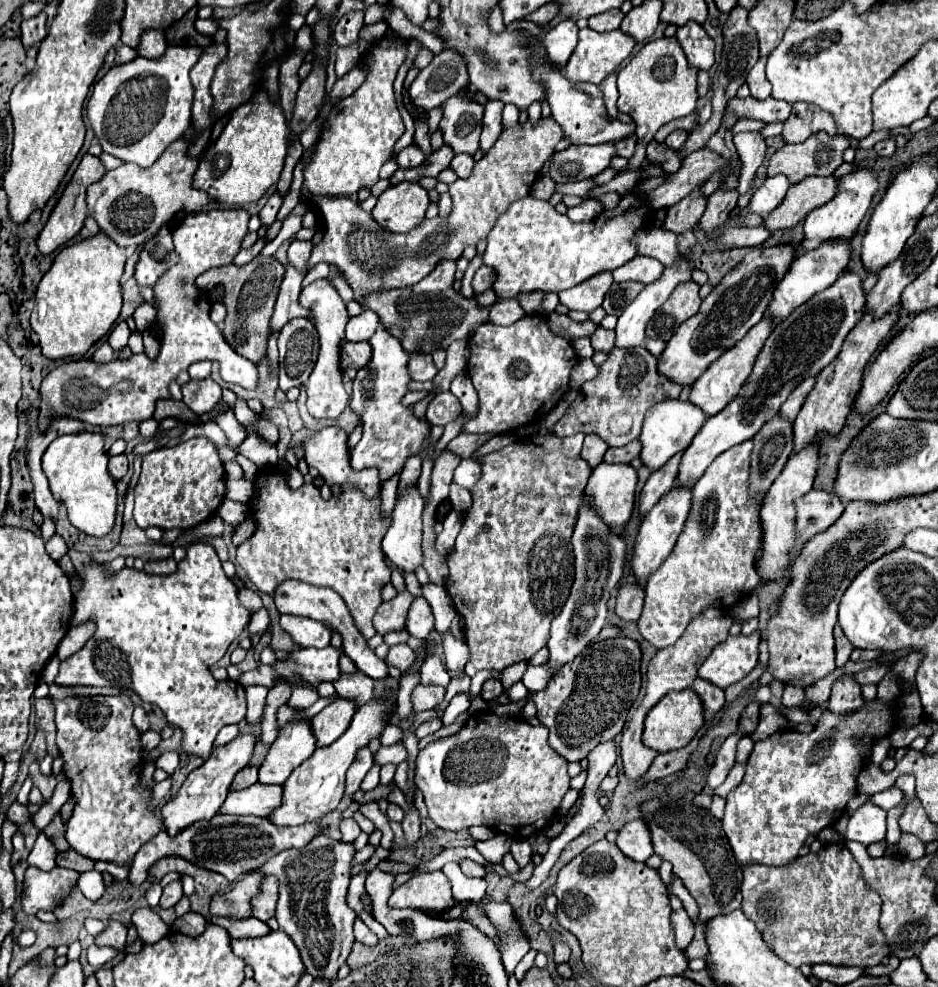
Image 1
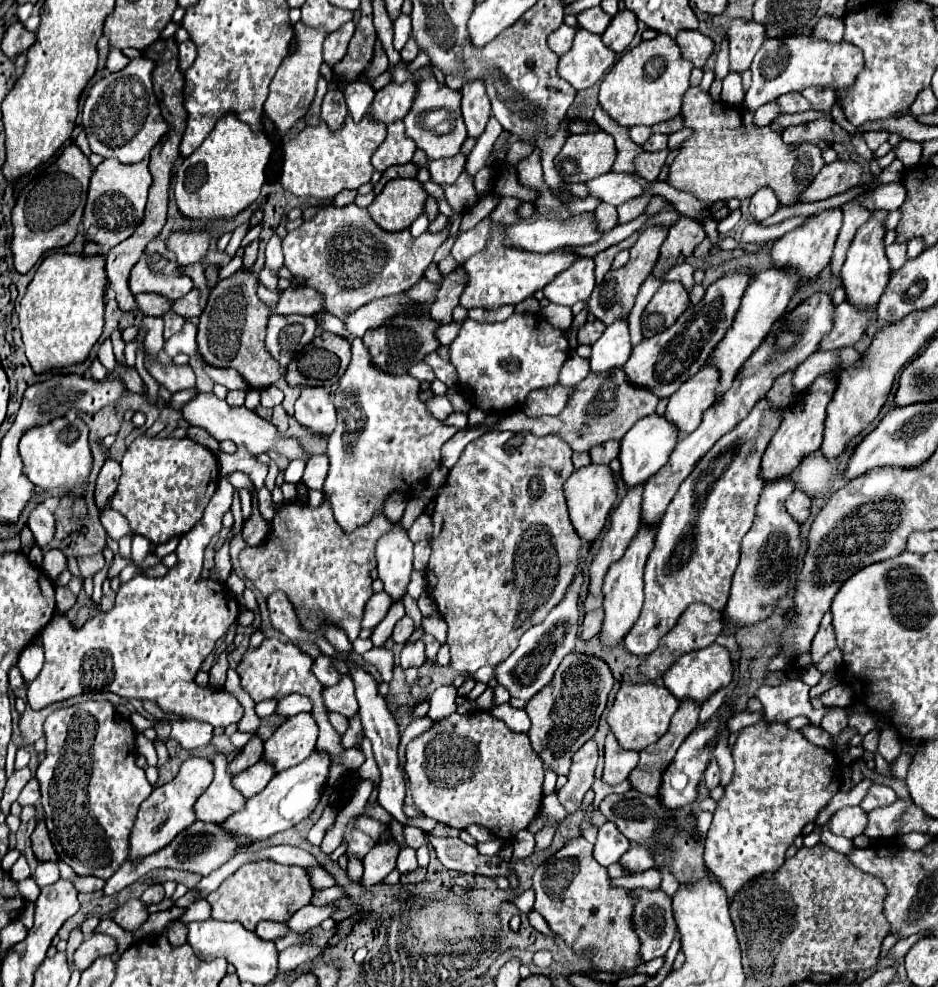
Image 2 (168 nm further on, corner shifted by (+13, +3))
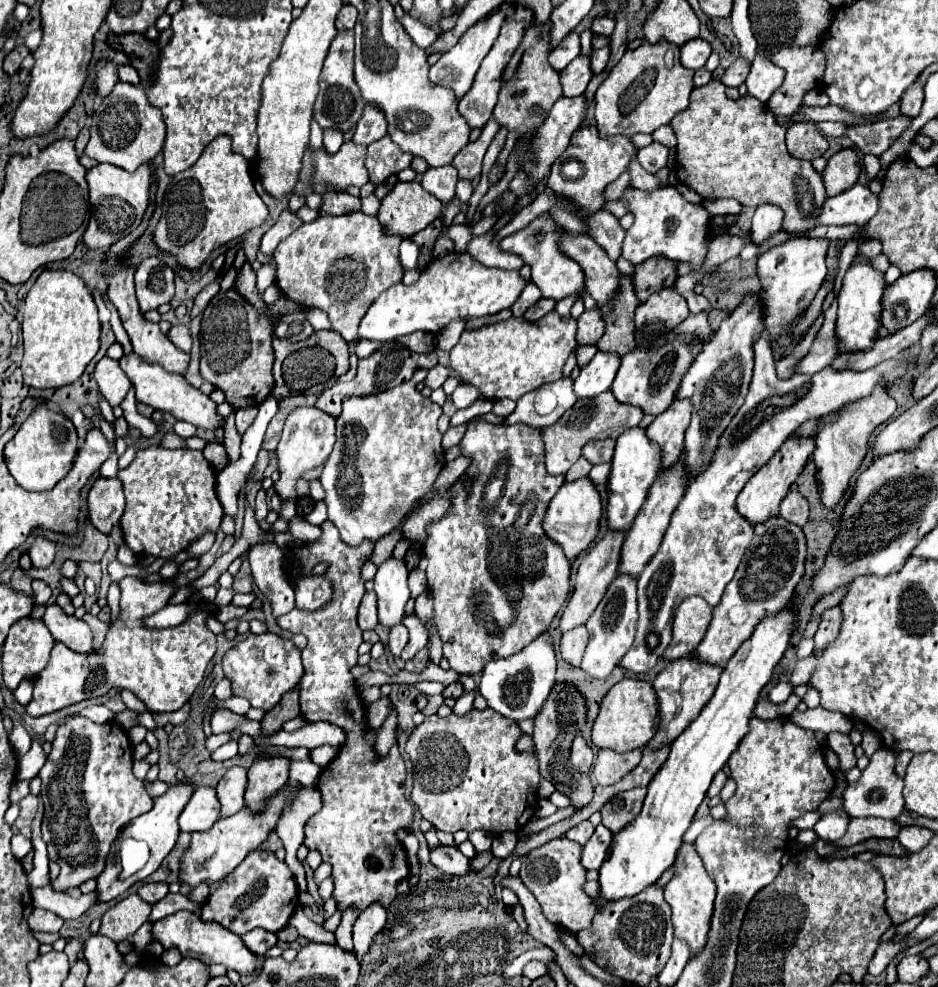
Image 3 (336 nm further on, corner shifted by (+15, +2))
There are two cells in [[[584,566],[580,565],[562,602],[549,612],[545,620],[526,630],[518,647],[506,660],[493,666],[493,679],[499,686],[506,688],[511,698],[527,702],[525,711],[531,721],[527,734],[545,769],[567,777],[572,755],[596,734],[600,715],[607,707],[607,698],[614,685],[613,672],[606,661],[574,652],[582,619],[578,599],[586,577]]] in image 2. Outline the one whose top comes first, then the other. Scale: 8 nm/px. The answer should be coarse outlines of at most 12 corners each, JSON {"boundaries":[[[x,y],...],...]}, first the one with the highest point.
{"boundaries":[[[580,565],[562,602],[493,666],[511,698],[529,702],[574,651]],[[572,651],[526,703],[545,769],[569,776],[613,685],[606,661]]]}

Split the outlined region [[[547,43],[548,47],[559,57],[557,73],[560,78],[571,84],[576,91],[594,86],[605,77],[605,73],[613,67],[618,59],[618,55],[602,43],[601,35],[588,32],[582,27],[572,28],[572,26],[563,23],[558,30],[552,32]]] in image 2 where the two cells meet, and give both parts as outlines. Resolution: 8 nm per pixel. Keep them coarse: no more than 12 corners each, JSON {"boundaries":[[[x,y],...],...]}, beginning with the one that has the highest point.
{"boundaries":[[[561,24],[547,41],[558,57],[572,48],[577,28]],[[577,27],[557,73],[576,91],[591,88],[618,55],[601,35]]]}

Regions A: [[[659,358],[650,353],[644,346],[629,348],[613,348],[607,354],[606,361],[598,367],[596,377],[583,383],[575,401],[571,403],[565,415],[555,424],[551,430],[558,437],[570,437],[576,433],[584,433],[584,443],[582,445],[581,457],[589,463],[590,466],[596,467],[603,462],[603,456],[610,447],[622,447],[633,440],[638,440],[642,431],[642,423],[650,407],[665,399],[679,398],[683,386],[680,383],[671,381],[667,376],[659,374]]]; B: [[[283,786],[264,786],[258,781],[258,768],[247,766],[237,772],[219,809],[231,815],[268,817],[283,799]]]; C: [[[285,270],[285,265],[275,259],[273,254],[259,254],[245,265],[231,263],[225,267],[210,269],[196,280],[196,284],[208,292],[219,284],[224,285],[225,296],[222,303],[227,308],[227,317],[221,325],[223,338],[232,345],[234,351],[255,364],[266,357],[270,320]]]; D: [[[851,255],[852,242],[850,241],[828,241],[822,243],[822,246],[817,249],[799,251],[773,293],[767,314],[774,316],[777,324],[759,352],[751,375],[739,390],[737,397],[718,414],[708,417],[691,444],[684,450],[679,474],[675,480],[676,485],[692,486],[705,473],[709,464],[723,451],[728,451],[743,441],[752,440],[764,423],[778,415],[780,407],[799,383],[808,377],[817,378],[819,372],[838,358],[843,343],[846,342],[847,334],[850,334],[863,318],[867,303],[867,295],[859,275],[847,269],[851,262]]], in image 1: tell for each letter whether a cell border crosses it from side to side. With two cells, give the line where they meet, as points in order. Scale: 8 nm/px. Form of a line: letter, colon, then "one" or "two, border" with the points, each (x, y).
A: two, border (585, 434), (594, 433), (608, 447)
B: two, border (257, 779), (245, 788), (230, 790)
C: one
D: two, border (848, 270), (845, 270), (829, 286), (813, 294), (777, 323)

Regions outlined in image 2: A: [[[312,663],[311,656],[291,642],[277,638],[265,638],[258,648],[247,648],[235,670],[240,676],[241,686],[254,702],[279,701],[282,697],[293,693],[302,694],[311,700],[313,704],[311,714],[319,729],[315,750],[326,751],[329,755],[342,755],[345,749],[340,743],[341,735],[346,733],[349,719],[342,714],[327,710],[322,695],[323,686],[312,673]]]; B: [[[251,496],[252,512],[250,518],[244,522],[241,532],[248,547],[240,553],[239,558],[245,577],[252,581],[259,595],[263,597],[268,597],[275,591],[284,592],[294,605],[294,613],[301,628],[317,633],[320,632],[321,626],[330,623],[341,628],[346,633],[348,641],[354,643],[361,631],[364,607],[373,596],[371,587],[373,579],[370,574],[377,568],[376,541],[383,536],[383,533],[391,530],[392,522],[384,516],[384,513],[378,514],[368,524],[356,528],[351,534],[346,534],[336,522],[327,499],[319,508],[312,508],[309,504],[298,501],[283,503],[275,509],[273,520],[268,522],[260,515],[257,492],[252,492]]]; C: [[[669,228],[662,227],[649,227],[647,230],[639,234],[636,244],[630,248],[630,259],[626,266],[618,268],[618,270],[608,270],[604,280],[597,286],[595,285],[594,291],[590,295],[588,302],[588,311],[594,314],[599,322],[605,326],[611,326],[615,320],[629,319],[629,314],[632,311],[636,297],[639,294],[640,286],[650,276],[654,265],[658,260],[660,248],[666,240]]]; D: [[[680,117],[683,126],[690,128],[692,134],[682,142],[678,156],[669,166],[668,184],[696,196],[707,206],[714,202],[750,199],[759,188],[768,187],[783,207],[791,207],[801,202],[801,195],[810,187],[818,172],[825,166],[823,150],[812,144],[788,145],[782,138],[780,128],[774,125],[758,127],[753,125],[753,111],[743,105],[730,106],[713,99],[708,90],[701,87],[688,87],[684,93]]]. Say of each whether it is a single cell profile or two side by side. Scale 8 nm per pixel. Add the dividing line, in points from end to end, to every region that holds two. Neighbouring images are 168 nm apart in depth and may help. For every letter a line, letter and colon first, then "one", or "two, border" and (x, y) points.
A: two, border (328, 710), (329, 723), (341, 734)
B: two, border (269, 522), (269, 532), (265, 539), (260, 544), (248, 547)
C: one
D: one

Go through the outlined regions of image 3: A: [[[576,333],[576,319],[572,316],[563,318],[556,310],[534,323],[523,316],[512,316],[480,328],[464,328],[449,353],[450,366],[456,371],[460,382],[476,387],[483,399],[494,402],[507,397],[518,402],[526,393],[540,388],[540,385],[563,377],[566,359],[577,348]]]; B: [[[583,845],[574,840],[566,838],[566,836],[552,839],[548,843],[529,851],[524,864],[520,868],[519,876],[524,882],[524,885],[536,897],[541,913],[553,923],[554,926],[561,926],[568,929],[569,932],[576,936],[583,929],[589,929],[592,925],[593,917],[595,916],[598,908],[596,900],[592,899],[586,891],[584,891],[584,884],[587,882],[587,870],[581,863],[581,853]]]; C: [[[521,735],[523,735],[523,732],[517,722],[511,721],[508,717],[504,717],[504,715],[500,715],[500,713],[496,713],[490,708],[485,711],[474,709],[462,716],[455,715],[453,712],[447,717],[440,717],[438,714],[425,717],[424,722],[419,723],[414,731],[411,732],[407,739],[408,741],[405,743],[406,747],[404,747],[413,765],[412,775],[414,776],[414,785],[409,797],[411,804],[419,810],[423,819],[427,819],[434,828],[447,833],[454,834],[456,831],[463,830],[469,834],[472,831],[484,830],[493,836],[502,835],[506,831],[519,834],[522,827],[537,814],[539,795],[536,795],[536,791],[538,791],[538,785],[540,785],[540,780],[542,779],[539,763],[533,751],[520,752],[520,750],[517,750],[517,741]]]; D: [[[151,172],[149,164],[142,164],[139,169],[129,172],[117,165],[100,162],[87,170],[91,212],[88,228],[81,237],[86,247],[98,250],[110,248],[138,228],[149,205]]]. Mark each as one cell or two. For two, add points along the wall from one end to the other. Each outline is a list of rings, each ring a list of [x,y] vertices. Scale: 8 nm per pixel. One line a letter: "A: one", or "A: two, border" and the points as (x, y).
A: one
B: one
C: one
D: one

